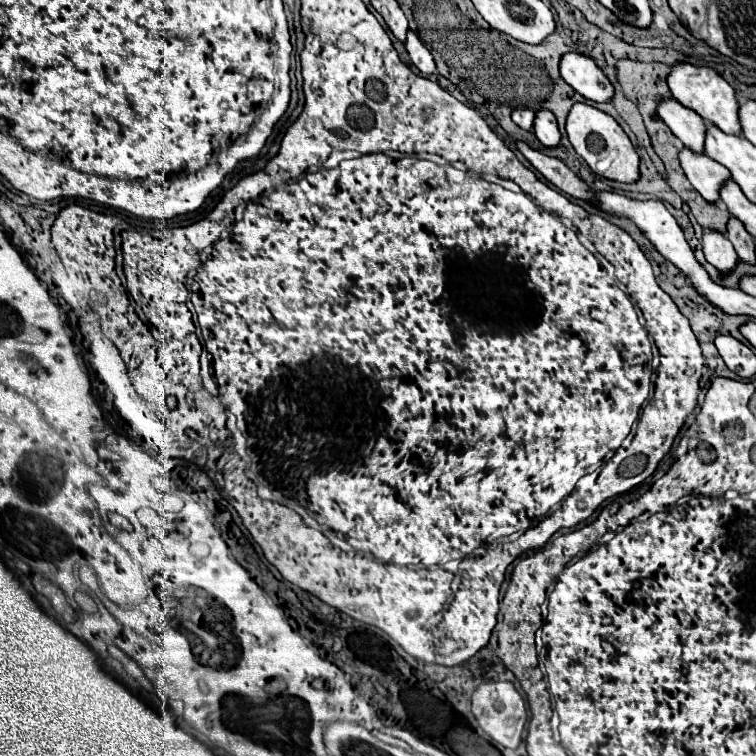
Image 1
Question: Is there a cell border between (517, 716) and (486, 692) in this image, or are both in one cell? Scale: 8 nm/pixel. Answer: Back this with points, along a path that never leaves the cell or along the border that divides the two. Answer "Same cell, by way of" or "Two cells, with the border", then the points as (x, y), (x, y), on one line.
Same cell, by way of (505, 714), (492, 712)

